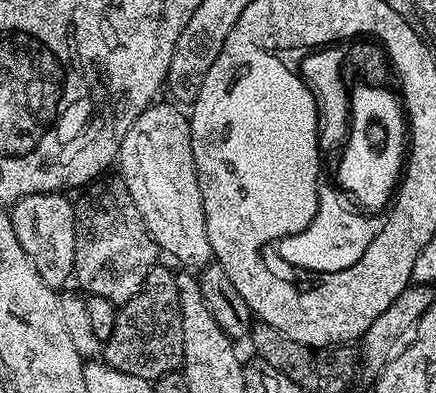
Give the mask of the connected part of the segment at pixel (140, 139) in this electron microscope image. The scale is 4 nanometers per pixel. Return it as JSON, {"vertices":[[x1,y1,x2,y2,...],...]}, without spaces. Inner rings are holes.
{"vertices":[[153,102,130,125,120,146,118,175,130,197,134,197,134,205,138,205,138,213,142,213,157,248,163,254,165,251,173,255,184,266,181,268,199,269,213,262,214,256,206,233,204,198,190,145,189,116,171,102,160,102]]}

